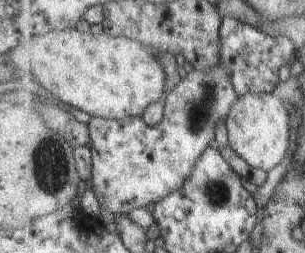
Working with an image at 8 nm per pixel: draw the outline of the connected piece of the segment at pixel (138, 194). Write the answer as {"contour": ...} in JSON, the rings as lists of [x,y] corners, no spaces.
{"contour":[[[224,65],[218,66],[213,71],[200,71],[196,67],[190,74],[188,74],[181,83],[169,94],[166,98],[167,109],[166,118],[159,124],[153,125],[147,121],[145,116],[131,116],[130,118],[122,119],[111,119],[108,117],[95,116],[91,119],[91,135],[93,138],[92,147],[95,158],[95,175],[91,182],[91,187],[94,190],[102,208],[109,209],[110,212],[115,213],[116,216],[129,215],[134,208],[145,207],[154,202],[155,204],[162,200],[166,195],[171,192],[178,190],[184,183],[191,177],[191,174],[195,171],[196,163],[199,162],[200,157],[203,156],[204,152],[210,145],[216,144],[217,138],[217,126],[222,122],[221,118],[224,118],[231,113],[233,106],[241,96],[238,94],[237,88],[232,80],[232,75],[228,74]]]}

